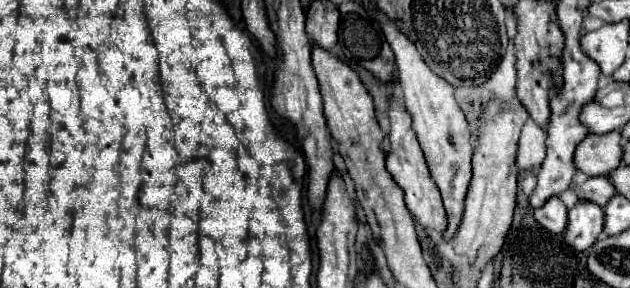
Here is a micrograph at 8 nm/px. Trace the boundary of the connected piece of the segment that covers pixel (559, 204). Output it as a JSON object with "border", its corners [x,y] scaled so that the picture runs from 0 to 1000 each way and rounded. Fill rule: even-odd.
{"border":[[[873,688],[863,715],[848,729],[848,757],[863,799],[876,813],[892,813],[902,771],[902,722],[889,688]]]}

